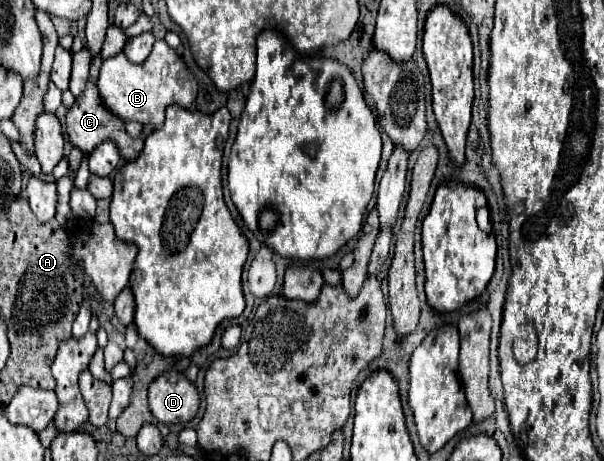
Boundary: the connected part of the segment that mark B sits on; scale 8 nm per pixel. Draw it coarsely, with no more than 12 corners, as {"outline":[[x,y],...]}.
{"outline":[[156,39],[144,63],[102,61],[104,105],[124,121],[164,123],[190,107],[198,85]]}

